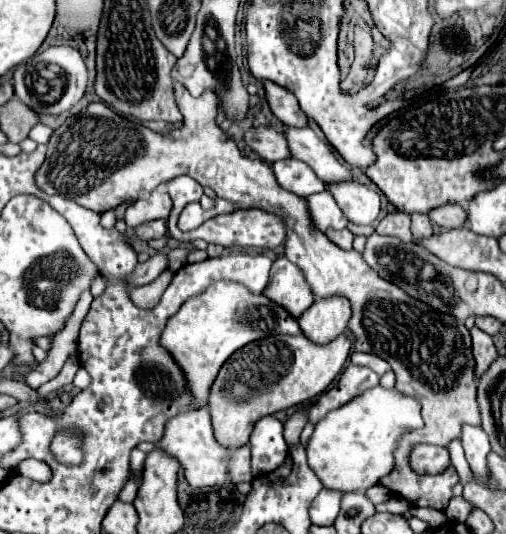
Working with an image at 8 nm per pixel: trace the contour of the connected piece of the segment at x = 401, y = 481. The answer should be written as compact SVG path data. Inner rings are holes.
M175 82L175 100L183 114L181 128L169 134L157 134L141 124L127 120L113 112L103 102L93 102L77 114L67 118L49 138L47 158L35 174L35 184L49 196L63 196L75 200L95 212L107 212L123 202L137 200L153 192L159 184L175 176L191 176L201 186L215 190L219 198L239 204L239 208L259 208L281 214L287 222L285 256L301 268L315 298L345 296L351 302L353 316L349 332L355 340L357 352L375 354L387 360L397 376L395 390L415 398L421 404L425 426L407 432L395 448L395 468L379 482L389 491L413 506L427 506L445 510L453 498L451 488L459 482L455 468L439 476L419 476L409 468L409 452L413 444L427 442L447 446L449 440L461 436L463 424L481 424L475 400L475 360L471 354L471 336L463 322L433 312L427 304L413 300L395 284L377 276L377 272L355 250L341 250L325 234L311 230L307 204L301 196L281 188L267 162L247 160L239 154L237 144L217 126L219 100L211 92L191 96L183 84Z

